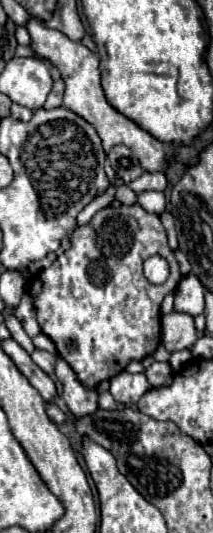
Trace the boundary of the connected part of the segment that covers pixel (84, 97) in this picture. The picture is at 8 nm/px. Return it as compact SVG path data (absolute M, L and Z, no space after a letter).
M33 17L25 27L27 27L29 35L31 35L31 49L37 55L41 55L41 57L51 59L59 67L59 71L63 75L63 81L65 81L65 87L67 87L65 95L63 95L63 107L67 107L73 113L81 115L85 121L89 121L97 129L99 137L103 139L105 151L109 151L115 143L123 143L139 159L143 171L149 171L149 173L165 171L165 165L167 165L165 143L161 143L151 133L147 133L145 129L141 129L135 121L131 121L129 117L125 117L123 113L119 113L117 109L113 109L109 105L109 101L105 99L105 93L103 93L103 87L101 87L101 71L99 71L99 59L97 59L97 55L91 53L83 43L71 41L61 31L45 27L37 17Z

